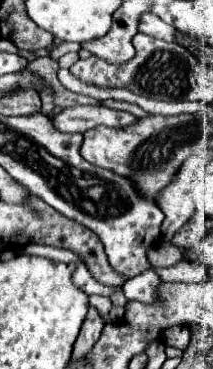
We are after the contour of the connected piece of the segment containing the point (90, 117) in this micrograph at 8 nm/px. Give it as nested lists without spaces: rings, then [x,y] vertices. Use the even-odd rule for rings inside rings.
[[[76,105],[76,107],[68,107],[62,113],[54,115],[52,121],[54,121],[54,127],[58,127],[58,131],[62,133],[86,133],[100,125],[124,129],[124,127],[134,125],[138,117],[134,117],[128,111],[116,111],[104,105],[98,105],[98,107]]]

